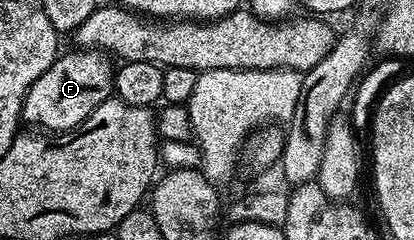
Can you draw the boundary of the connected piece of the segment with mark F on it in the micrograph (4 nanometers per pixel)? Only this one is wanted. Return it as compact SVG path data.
M102 49L76 50L64 50L33 82L23 102L22 118L26 122L28 119L31 123L40 123L51 131L75 129L86 124L91 112L102 102L112 98L117 70L116 64L111 64L112 56Z

